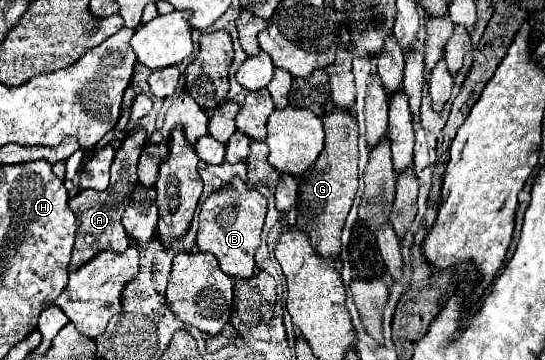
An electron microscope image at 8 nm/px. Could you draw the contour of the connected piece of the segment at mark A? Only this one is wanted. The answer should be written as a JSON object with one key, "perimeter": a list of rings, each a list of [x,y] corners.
{"perimeter":[[[139,130],[137,134],[131,134],[129,138],[125,138],[115,154],[113,166],[111,166],[111,184],[105,192],[95,192],[95,190],[83,190],[77,196],[73,196],[69,200],[69,208],[73,210],[73,214],[77,216],[77,234],[75,234],[75,248],[73,248],[73,256],[71,256],[71,264],[69,270],[77,270],[83,264],[87,264],[91,258],[95,258],[99,252],[103,250],[113,250],[113,252],[123,252],[131,240],[121,224],[123,212],[129,204],[131,192],[137,184],[137,162],[139,162],[139,154],[143,150],[145,144],[145,130]]]}

